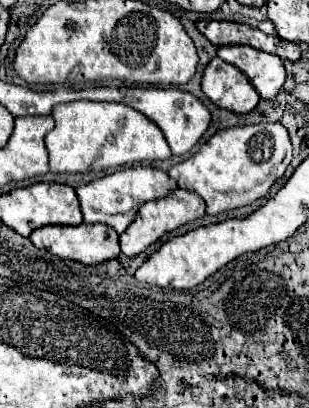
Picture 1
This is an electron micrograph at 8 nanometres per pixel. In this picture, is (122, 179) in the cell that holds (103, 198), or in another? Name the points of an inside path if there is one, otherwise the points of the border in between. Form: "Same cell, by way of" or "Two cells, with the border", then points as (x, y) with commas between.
Same cell, by way of (109, 186)

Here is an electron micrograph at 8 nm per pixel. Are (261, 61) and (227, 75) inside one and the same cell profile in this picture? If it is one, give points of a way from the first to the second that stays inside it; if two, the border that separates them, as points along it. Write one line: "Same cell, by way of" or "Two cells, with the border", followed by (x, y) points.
Two cells, with the border (216, 55), (221, 60), (239, 68), (247, 76), (249, 82), (261, 98)

